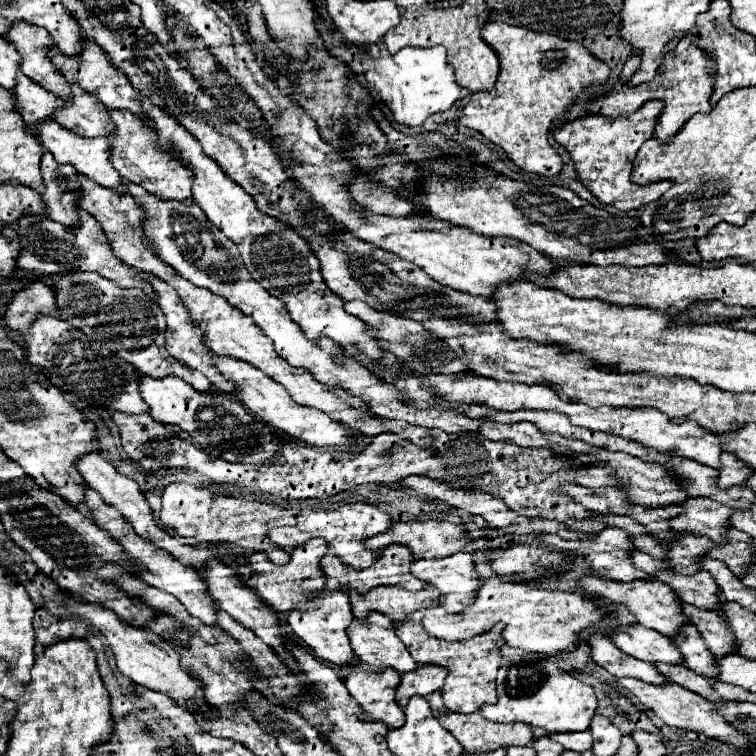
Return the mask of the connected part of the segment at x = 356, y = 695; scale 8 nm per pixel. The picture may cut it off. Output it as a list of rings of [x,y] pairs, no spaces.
[[[385,669],[381,673],[355,671],[345,679],[349,695],[357,701],[369,721],[383,721],[387,727],[403,727],[405,715],[395,701],[395,689],[401,683],[401,673]]]

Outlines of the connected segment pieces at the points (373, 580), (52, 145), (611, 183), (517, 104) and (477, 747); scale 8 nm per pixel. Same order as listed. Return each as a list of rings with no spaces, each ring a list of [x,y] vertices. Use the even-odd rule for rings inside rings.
[[[391,545],[383,549],[383,555],[367,569],[353,571],[353,589],[367,593],[379,585],[405,585],[411,579],[411,563],[415,561],[413,553],[405,545]]]
[[[45,121],[41,125],[35,125],[33,131],[39,135],[43,147],[47,151],[53,153],[53,157],[57,159],[57,163],[69,163],[73,165],[81,175],[87,175],[89,179],[93,179],[95,183],[107,187],[107,189],[113,189],[121,195],[127,193],[127,187],[123,185],[123,179],[121,175],[117,175],[115,167],[111,165],[111,147],[107,143],[105,137],[97,137],[97,139],[85,139],[85,137],[79,137],[77,133],[73,131],[67,131],[65,127],[61,127],[59,123],[55,121]]]
[[[659,99],[647,101],[643,107],[639,107],[631,115],[621,115],[618,117],[608,117],[604,115],[585,115],[575,121],[561,123],[555,127],[553,137],[559,145],[563,145],[571,161],[575,163],[579,181],[605,205],[615,205],[619,211],[631,211],[639,209],[645,203],[657,201],[669,187],[669,181],[661,183],[651,183],[649,187],[641,187],[631,183],[631,167],[633,167],[633,157],[637,149],[653,137],[653,129],[657,123],[657,117],[661,113],[663,105]]]
[[[501,21],[487,23],[481,37],[499,57],[499,79],[493,91],[471,95],[461,111],[461,125],[501,147],[517,167],[543,177],[557,175],[563,163],[549,143],[549,129],[567,111],[573,97],[579,97],[593,83],[607,81],[609,67],[579,43]]]
[[[433,693],[427,697],[437,721],[457,737],[457,741],[465,747],[467,753],[487,753],[487,751],[493,751],[493,749],[501,749],[501,747],[523,747],[523,745],[529,745],[533,743],[535,735],[533,735],[533,727],[527,725],[527,723],[507,723],[507,725],[501,725],[501,723],[493,723],[493,721],[487,721],[481,713],[473,713],[473,715],[461,715],[461,713],[447,713],[447,707],[441,699],[441,693]]]

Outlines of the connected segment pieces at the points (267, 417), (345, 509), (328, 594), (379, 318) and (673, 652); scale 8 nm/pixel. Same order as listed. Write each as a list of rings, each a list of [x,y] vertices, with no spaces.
[[[215,357],[215,363],[217,363],[217,369],[227,379],[231,379],[237,385],[235,395],[243,401],[243,405],[253,415],[257,415],[259,419],[263,419],[269,427],[273,427],[273,429],[277,429],[281,433],[287,433],[289,437],[293,437],[297,441],[305,441],[305,443],[309,443],[313,447],[333,447],[333,445],[341,447],[341,445],[345,445],[347,451],[359,451],[365,445],[363,443],[365,435],[361,431],[349,429],[347,425],[343,425],[339,421],[329,419],[323,411],[317,411],[313,407],[297,405],[291,399],[291,395],[285,391],[283,385],[279,385],[273,379],[269,379],[265,373],[261,373],[253,365],[247,365],[243,361],[235,361],[235,359],[225,359],[225,357]]]
[[[353,503],[353,505],[341,505],[341,507],[331,509],[331,511],[305,511],[305,513],[301,513],[297,517],[297,525],[295,527],[273,529],[273,531],[269,531],[269,539],[275,545],[283,547],[285,551],[291,551],[291,549],[307,543],[309,539],[323,537],[329,543],[331,553],[341,557],[341,543],[365,541],[369,537],[385,533],[391,525],[393,525],[393,517],[389,513],[377,509],[375,505],[369,505],[369,503]]]
[[[325,591],[325,595],[321,595],[321,599],[317,599],[317,603],[319,603],[319,607],[313,607],[313,609],[307,607],[305,611],[289,611],[287,623],[291,625],[293,633],[313,651],[313,655],[317,659],[323,659],[323,661],[327,661],[331,665],[339,665],[339,667],[353,663],[355,653],[349,645],[347,627],[351,625],[355,615],[351,611],[349,595],[343,591]]]
[[[347,301],[345,303],[345,311],[349,311],[351,315],[359,317],[367,327],[375,329],[377,335],[385,341],[395,341],[395,339],[403,339],[405,335],[417,331],[423,333],[423,327],[415,321],[411,321],[409,327],[405,327],[405,317],[401,315],[391,315],[391,313],[383,313],[383,311],[375,311],[373,307],[369,307],[363,301]]]
[[[629,625],[619,627],[617,631],[607,635],[619,649],[623,649],[627,655],[651,661],[651,663],[673,663],[679,665],[685,661],[681,651],[673,647],[673,641],[653,629],[647,629],[643,625]]]

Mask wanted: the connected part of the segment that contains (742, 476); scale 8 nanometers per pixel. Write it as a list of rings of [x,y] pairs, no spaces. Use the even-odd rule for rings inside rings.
[[[725,453],[723,455],[723,467],[719,471],[719,487],[723,489],[729,489],[729,487],[741,487],[745,485],[745,481],[753,475],[753,469],[741,461],[737,455],[729,455]]]

